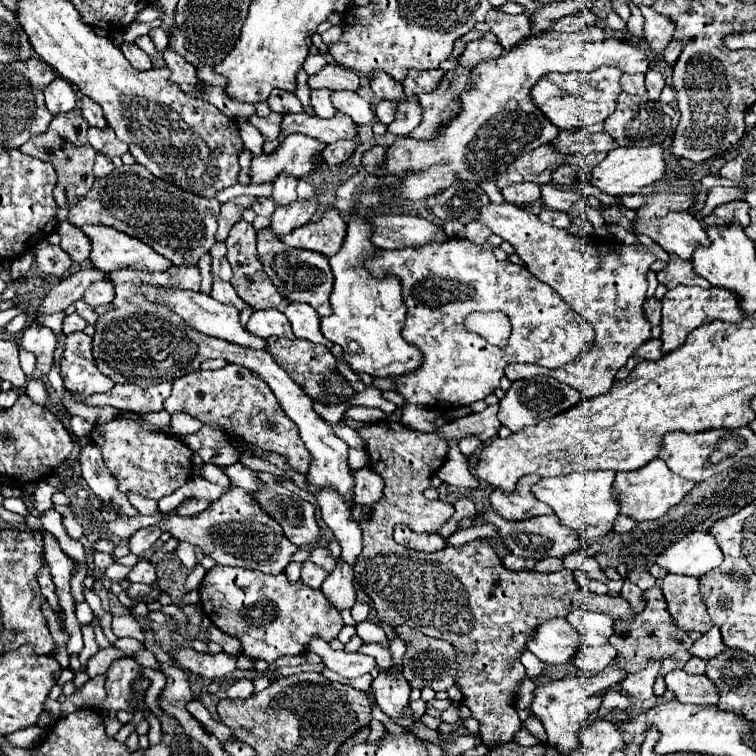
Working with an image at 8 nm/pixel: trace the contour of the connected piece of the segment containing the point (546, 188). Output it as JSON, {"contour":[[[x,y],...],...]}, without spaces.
{"contour":[[[541,185],[541,199],[545,203],[545,207],[549,209],[557,209],[557,211],[573,211],[575,203],[579,201],[579,193],[575,191],[561,191],[553,185]]]}

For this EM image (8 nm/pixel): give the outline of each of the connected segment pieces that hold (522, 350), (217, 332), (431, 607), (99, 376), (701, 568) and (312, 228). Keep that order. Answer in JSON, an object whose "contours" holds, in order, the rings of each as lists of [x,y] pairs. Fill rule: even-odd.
{"contours":[[[[445,239],[443,243],[431,243],[431,245],[419,245],[411,249],[379,249],[375,257],[365,261],[365,267],[369,273],[375,273],[377,277],[395,275],[401,281],[403,289],[403,303],[407,307],[407,321],[403,329],[403,337],[421,349],[425,361],[423,365],[399,379],[393,379],[397,383],[397,391],[415,405],[425,405],[431,409],[457,409],[463,405],[471,405],[473,401],[485,399],[489,393],[493,393],[499,387],[499,379],[503,377],[503,371],[511,363],[537,363],[547,369],[559,369],[559,365],[565,365],[573,361],[579,353],[587,351],[593,341],[593,329],[579,317],[575,311],[571,311],[569,305],[543,281],[535,279],[525,267],[513,265],[509,261],[501,263],[495,259],[491,251],[485,251],[481,245],[471,243],[469,239]],[[499,309],[503,311],[511,325],[513,333],[509,337],[507,347],[493,347],[477,333],[471,333],[465,329],[463,321],[473,311],[491,311]]],[[[141,285],[141,291],[155,303],[167,305],[171,307],[179,317],[183,317],[187,321],[187,325],[195,327],[197,331],[201,331],[203,335],[209,337],[217,337],[241,347],[249,347],[249,349],[259,349],[265,351],[267,349],[267,341],[261,337],[255,337],[253,333],[247,331],[247,327],[243,327],[239,323],[239,311],[233,305],[223,305],[219,301],[215,301],[211,295],[203,295],[203,293],[195,293],[195,291],[183,291],[183,289],[157,289],[157,287],[149,287],[149,285]]],[[[489,405],[481,413],[455,419],[443,425],[439,433],[421,433],[391,421],[371,423],[359,431],[367,443],[371,469],[385,481],[385,497],[373,507],[369,519],[359,525],[363,533],[363,551],[355,565],[355,577],[373,599],[377,617],[385,625],[409,625],[411,629],[443,639],[455,647],[459,661],[455,683],[463,691],[463,705],[467,705],[481,723],[479,733],[487,747],[511,741],[523,725],[515,713],[517,693],[525,679],[525,667],[519,657],[527,649],[527,641],[533,637],[539,623],[567,617],[571,609],[599,611],[613,621],[631,621],[633,617],[623,597],[583,591],[575,583],[573,571],[537,573],[505,569],[485,539],[461,547],[445,547],[437,553],[411,551],[393,541],[391,531],[399,523],[415,533],[435,533],[443,521],[451,519],[453,505],[431,501],[423,491],[431,487],[431,477],[445,463],[449,439],[477,435],[481,441],[489,441],[497,435],[501,427],[497,409],[497,405]],[[471,573],[475,573],[475,585]]],[[[83,331],[67,335],[59,367],[67,391],[71,391],[79,403],[85,403],[83,397],[109,391],[115,385],[95,367],[91,355],[91,337],[87,337]]],[[[691,533],[657,555],[657,565],[675,575],[701,577],[723,561],[717,541],[709,533]]],[[[329,209],[325,211],[325,217],[319,223],[303,225],[291,231],[287,237],[281,237],[281,241],[295,249],[309,249],[331,257],[341,249],[345,233],[347,233],[347,223],[339,217],[335,209]]]]}

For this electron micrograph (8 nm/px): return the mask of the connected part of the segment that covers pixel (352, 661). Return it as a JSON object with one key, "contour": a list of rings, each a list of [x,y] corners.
{"contour":[[[313,639],[307,647],[309,651],[317,653],[323,659],[323,665],[345,679],[355,679],[355,675],[369,673],[377,661],[371,655],[361,655],[361,653],[345,653],[345,651],[335,651],[331,645],[323,639]]]}

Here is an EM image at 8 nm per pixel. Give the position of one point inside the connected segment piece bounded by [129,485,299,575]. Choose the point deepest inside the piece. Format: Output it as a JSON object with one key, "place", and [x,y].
{"place":[235,531]}

